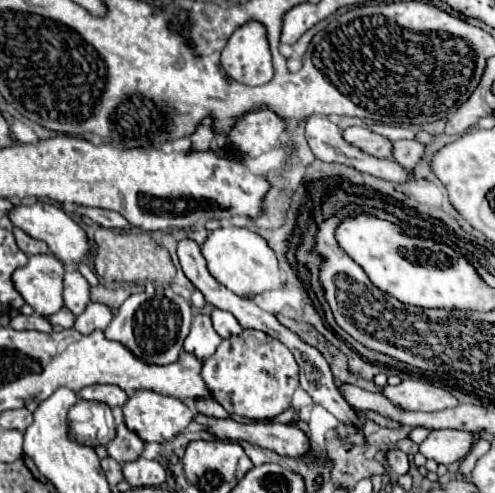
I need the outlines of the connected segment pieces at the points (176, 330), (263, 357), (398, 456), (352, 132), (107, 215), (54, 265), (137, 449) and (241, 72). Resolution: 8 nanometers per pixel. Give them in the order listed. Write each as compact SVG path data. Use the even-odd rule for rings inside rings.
M164 288L162 296L148 298L146 294L132 294L128 300L124 300L110 326L104 330L104 336L130 348L130 352L134 352L134 356L138 356L138 360L142 360L144 364L166 366L178 360L178 356L182 354L182 344L190 334L190 322L190 302L174 294L172 288Z
M242 330L242 334L222 340L216 352L202 362L200 376L210 392L210 398L222 404L228 414L262 420L262 418L278 416L290 404L292 392L298 386L298 364L294 356L290 356L290 350L280 340L274 340L272 336L266 336L264 332L258 332L258 330Z
M388 448L384 450L384 456L386 456L386 462L390 466L390 470L394 474L406 474L408 468L410 468L410 462L408 462L408 456L402 452L402 450L396 450L396 448Z
M354 126L354 128L346 128L342 134L350 144L362 148L364 152L368 152L372 156L378 156L378 158L390 158L392 156L392 150L394 150L392 142L388 138L372 132L370 128L356 128Z
M76 206L76 212L80 216L88 216L92 218L96 224L104 226L104 228L124 228L128 230L130 224L128 220L118 214L118 212L112 212L112 210L104 210L104 208L88 208L88 206Z
M52 254L30 256L28 264L18 268L12 276L16 290L22 294L26 304L40 316L56 314L62 302L62 276L64 264Z
M116 410L116 420L118 420L116 438L110 444L106 444L106 448L108 448L108 454L116 462L126 464L126 462L132 462L132 460L136 460L136 458L142 456L144 440L136 432L132 432L132 430L126 428L126 424L124 424L122 416L118 414L118 410Z
M248 22L238 28L222 50L220 64L236 82L250 86L270 82L274 70L264 26L258 22Z

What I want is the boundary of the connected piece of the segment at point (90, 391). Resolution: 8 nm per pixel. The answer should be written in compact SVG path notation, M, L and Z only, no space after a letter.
M96 384L96 386L82 388L80 390L80 398L94 400L94 402L104 402L110 408L124 406L126 400L128 400L126 392L122 388L118 388L118 386L112 386L112 384Z

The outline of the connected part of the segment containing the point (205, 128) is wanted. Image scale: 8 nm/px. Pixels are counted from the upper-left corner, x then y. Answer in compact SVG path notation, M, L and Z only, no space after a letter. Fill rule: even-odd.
M206 118L206 120L202 120L202 124L198 126L198 130L192 134L192 144L190 144L190 152L204 152L206 148L210 148L210 140L212 140L212 128L210 128L210 124L212 124L212 120L210 118Z

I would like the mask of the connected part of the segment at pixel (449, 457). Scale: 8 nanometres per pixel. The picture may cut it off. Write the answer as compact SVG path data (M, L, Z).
M430 430L428 438L418 446L418 452L438 464L452 464L470 452L472 434L464 430Z

